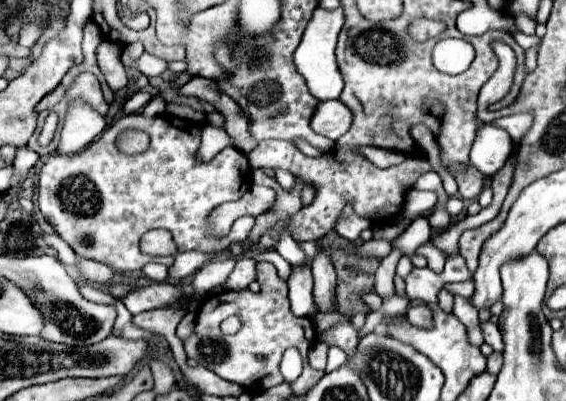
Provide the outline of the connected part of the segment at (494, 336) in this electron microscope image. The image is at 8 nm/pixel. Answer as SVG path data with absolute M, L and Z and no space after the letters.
M482 322L480 328L482 328L482 334L484 334L484 342L490 344L494 350L502 352L502 334L500 334L498 326L492 324L492 322Z

